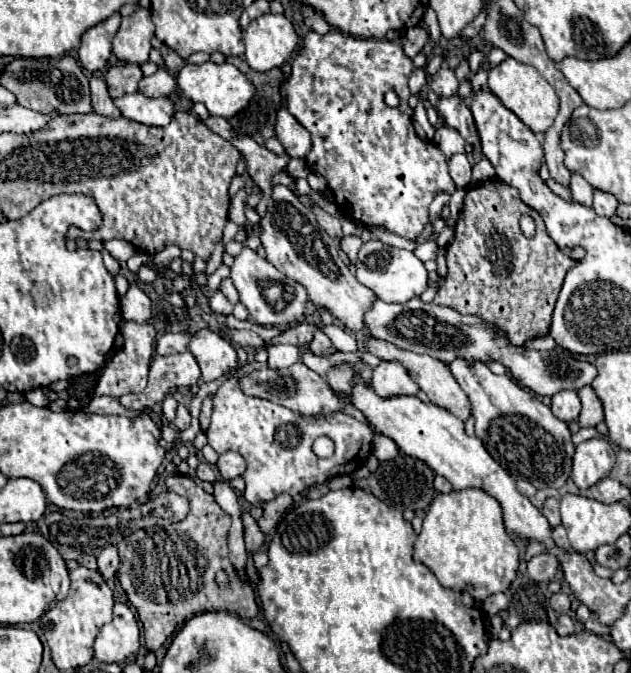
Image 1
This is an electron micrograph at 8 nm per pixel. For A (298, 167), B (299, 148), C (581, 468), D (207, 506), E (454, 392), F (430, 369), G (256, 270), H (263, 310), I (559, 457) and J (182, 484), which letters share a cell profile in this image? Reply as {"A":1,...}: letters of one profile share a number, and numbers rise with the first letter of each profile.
{"A":1,"B":2,"C":3,"D":4,"E":5,"F":5,"G":6,"H":6,"I":7,"J":4}

